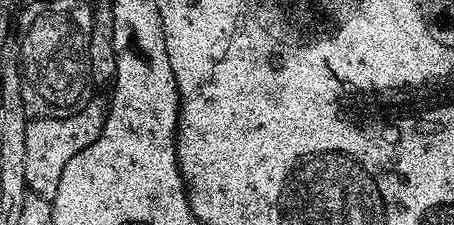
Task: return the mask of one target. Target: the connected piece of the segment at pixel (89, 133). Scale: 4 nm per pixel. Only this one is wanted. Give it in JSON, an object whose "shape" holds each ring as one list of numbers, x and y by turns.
{"shape":[[85,102,80,110,70,117,57,119,29,118,26,125,26,181,31,194,40,195,43,199,51,199,58,189,58,180,62,177,62,169,66,169,70,157,74,153,82,153,96,138,104,127,106,107,102,102]]}

